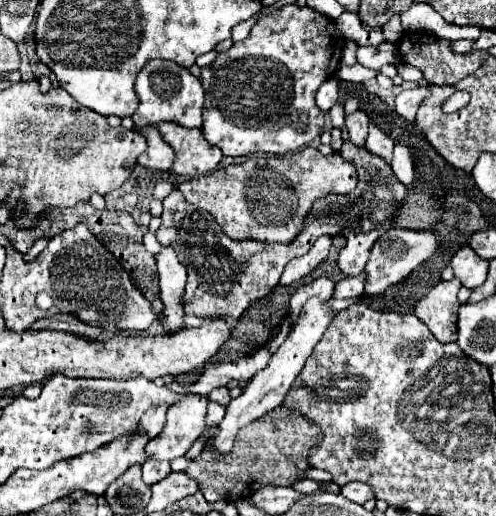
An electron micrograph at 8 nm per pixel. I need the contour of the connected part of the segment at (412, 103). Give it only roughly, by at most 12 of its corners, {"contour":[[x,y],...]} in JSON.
{"contour":[[419,86],[395,98],[395,110],[405,122],[415,122],[419,104],[429,92]]}

